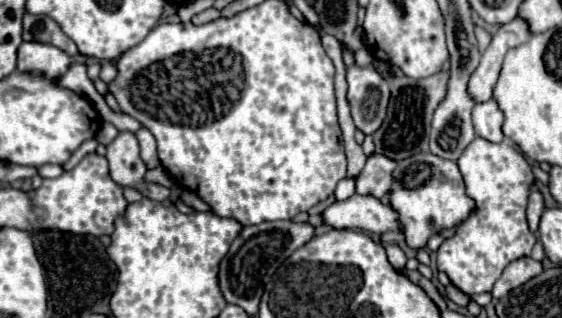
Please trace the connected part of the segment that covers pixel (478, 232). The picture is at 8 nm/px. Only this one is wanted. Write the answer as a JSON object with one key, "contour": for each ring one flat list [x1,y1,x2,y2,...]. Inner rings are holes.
{"contour":[[476,138,458,158,458,168,466,184,466,194,476,202,476,208,456,226,456,234,442,242,436,262,438,270,446,272,456,288,472,296,490,292,510,262,530,256,536,236,526,222,526,202,534,174,524,154,510,140,494,144]]}

